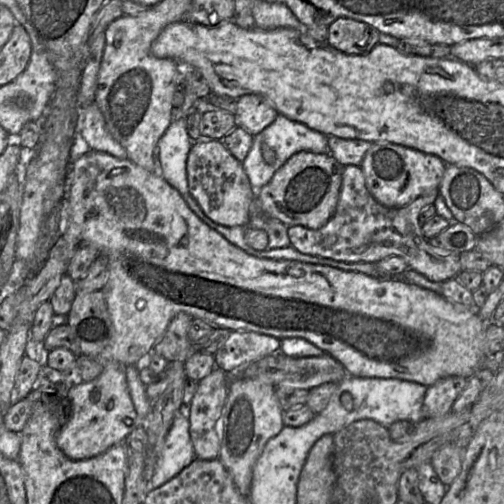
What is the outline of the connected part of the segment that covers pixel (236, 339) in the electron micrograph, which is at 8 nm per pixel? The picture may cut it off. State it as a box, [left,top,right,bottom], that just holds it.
[214,331,280,374]

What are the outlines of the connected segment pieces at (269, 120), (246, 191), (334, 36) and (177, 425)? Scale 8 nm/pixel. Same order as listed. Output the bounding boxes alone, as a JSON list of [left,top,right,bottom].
[[236,94,277,136],[187,139,256,227],[327,17,379,55],[150,406,196,490]]

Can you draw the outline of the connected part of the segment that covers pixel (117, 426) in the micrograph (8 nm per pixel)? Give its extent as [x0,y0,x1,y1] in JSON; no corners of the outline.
[54,362,140,461]

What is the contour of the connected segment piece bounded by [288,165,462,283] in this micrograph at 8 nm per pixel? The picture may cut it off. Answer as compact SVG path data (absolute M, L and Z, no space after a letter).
M346 165L334 215L319 229L308 229L300 225L288 227L290 245L303 254L348 263L377 263L389 256L400 256L410 269L427 277L430 281L442 283L455 278L462 271L461 253L443 252L431 246L423 236L419 222L422 209L431 204L434 205L439 194L439 189L435 189L403 207L389 208L380 204L370 194L361 167Z

